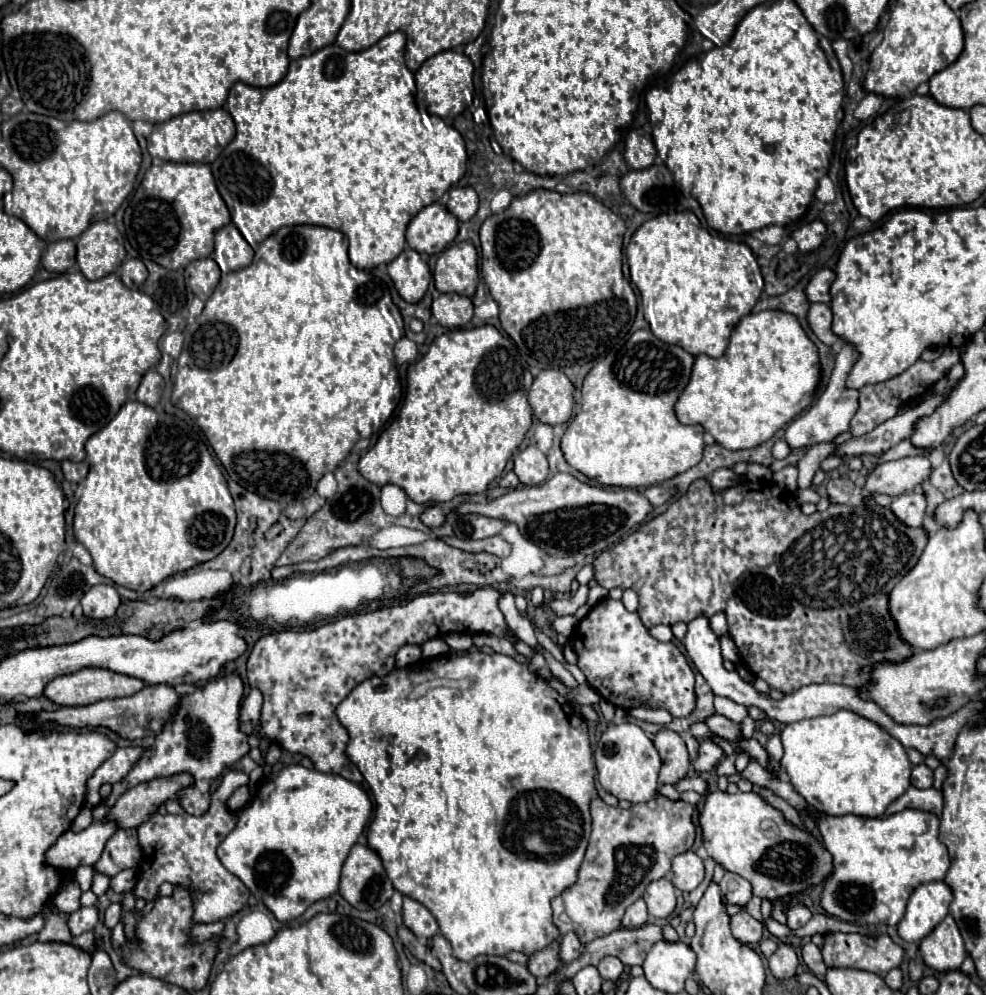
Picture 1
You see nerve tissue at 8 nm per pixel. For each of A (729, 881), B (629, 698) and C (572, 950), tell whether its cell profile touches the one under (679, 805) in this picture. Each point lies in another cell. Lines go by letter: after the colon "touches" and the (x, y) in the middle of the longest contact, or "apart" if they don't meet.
A: apart
B: apart
C: touches (576, 935)

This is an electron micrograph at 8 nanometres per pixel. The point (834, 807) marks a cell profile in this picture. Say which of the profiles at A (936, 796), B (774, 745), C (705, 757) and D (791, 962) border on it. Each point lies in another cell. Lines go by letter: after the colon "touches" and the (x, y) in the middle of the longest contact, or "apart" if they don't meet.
A: touches (896, 799)
B: touches (782, 747)
C: apart
D: apart

